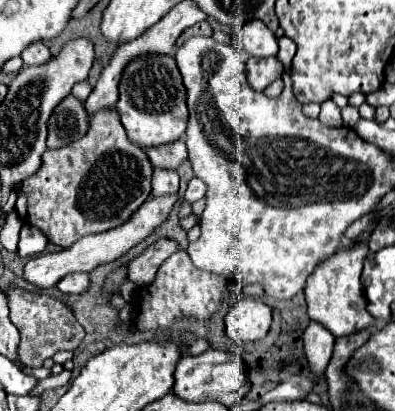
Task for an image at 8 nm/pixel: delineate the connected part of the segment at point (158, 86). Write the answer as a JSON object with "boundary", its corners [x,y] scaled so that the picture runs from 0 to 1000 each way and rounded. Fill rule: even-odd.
{"boundary":[[[367,131],[337,141],[306,180],[301,243],[291,258],[332,345],[357,360],[382,360],[463,336],[463,311],[473,307],[478,287],[468,224],[458,180],[433,136]]]}

